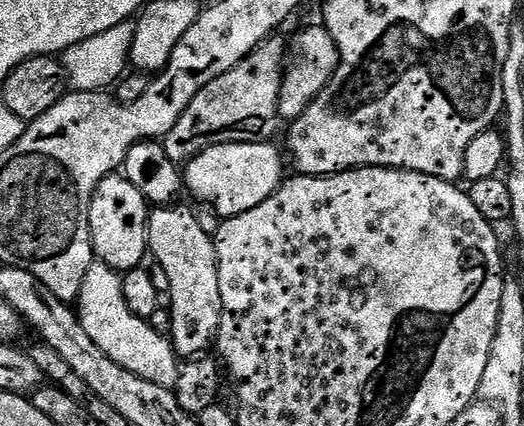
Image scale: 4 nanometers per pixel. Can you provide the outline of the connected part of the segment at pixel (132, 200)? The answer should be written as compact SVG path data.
M114 172L103 179L89 209L89 227L96 261L107 264L112 270L134 270L147 258L149 249L149 215L151 206L138 188L120 173Z

